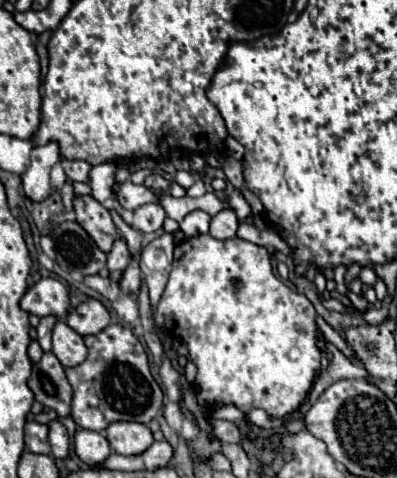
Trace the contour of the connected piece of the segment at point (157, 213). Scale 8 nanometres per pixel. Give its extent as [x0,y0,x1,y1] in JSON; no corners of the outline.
[131,203,165,233]

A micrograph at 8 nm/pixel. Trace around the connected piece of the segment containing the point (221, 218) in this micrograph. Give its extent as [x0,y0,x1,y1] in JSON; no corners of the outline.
[209,209,239,239]

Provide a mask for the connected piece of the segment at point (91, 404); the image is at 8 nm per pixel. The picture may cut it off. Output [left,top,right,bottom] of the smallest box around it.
[65,325,163,431]

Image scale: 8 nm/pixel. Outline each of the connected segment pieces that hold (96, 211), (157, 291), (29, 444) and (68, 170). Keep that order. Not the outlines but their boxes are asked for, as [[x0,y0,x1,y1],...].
[[73,195,117,253],[141,233,173,309],[25,421,51,453],[61,159,91,181]]

